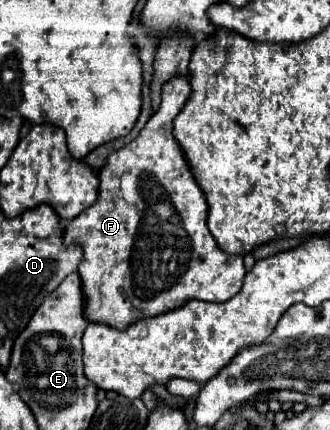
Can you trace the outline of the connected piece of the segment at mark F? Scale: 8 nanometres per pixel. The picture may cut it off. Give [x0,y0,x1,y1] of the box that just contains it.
[64,77,244,331]

